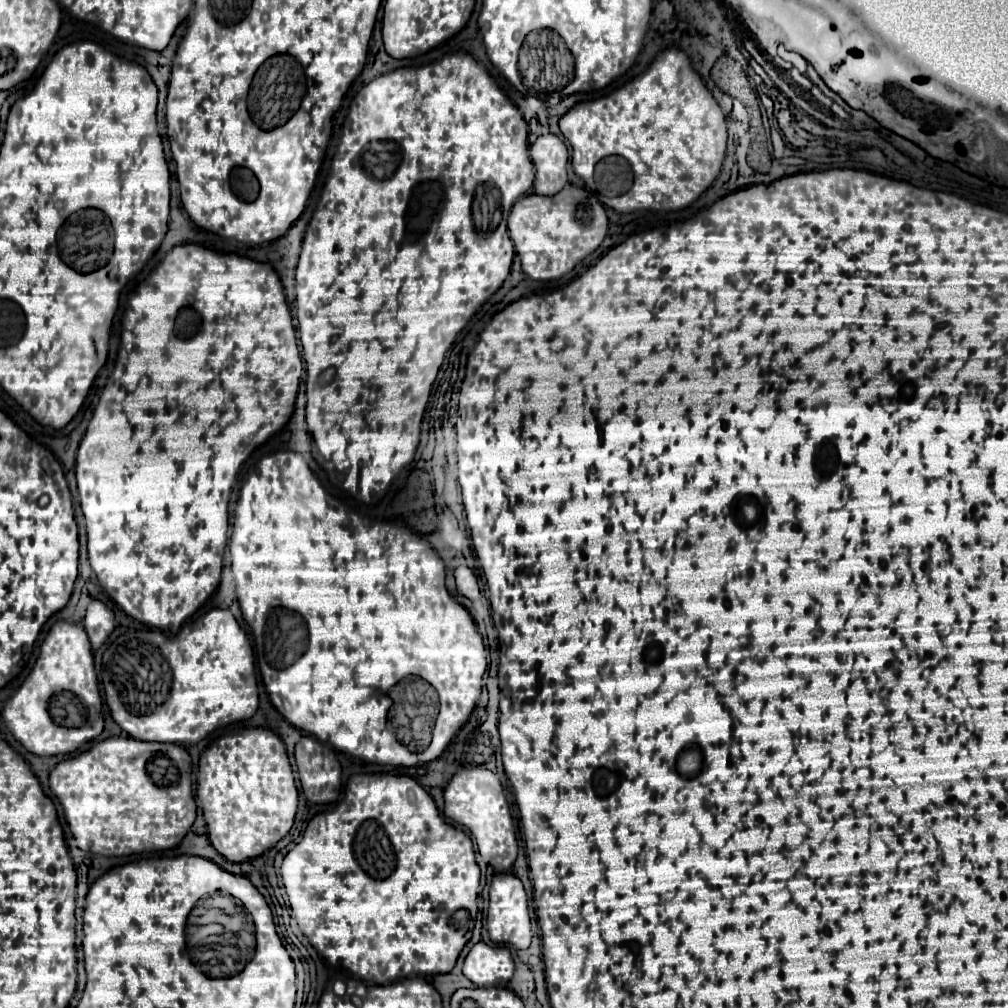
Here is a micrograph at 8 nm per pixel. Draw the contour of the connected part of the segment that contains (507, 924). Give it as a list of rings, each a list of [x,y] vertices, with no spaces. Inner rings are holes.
[[[500,872],[490,884],[490,904],[488,904],[488,934],[494,944],[508,944],[516,950],[526,950],[532,940],[532,922],[528,912],[528,896],[518,876]]]

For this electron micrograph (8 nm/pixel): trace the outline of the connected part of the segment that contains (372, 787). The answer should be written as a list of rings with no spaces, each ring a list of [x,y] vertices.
[[[354,774],[350,776],[344,792],[344,800],[332,810],[324,814],[316,814],[302,836],[302,840],[288,852],[284,858],[284,864],[280,868],[282,882],[290,900],[292,914],[304,932],[304,936],[310,940],[310,944],[332,964],[342,966],[350,970],[354,976],[358,976],[364,982],[372,984],[388,984],[398,978],[406,978],[410,974],[432,976],[446,974],[454,968],[462,948],[472,938],[474,918],[478,914],[478,886],[480,886],[480,868],[474,858],[472,840],[454,826],[446,824],[440,818],[440,812],[432,800],[432,796],[410,776],[392,776],[392,774]]]

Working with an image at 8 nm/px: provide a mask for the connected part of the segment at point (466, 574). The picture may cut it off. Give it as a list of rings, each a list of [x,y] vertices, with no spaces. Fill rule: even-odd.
[[[466,564],[458,566],[454,570],[454,578],[456,578],[456,586],[458,586],[458,592],[462,596],[466,596],[468,600],[478,600],[480,598],[480,590],[478,590],[478,580],[472,572],[472,568],[468,568]]]

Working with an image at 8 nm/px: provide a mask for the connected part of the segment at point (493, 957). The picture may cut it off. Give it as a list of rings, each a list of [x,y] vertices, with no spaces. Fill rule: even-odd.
[[[478,942],[464,960],[464,976],[476,986],[502,986],[514,974],[514,960],[506,946]]]

